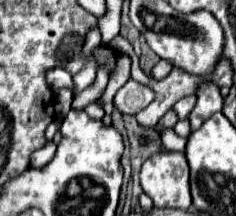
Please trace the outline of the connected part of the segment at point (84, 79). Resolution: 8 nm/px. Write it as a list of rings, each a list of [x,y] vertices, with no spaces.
[[[90,60],[84,66],[84,70],[80,74],[73,76],[74,82],[74,94],[80,93],[83,89],[88,87],[96,78],[96,63],[94,60]]]

